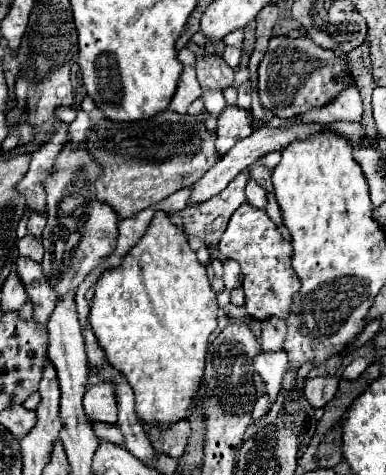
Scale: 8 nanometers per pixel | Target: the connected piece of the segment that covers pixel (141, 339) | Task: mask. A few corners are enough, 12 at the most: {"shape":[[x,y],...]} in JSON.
{"shape":[[159,211],[89,323],[143,423],[191,415],[217,297]]}

